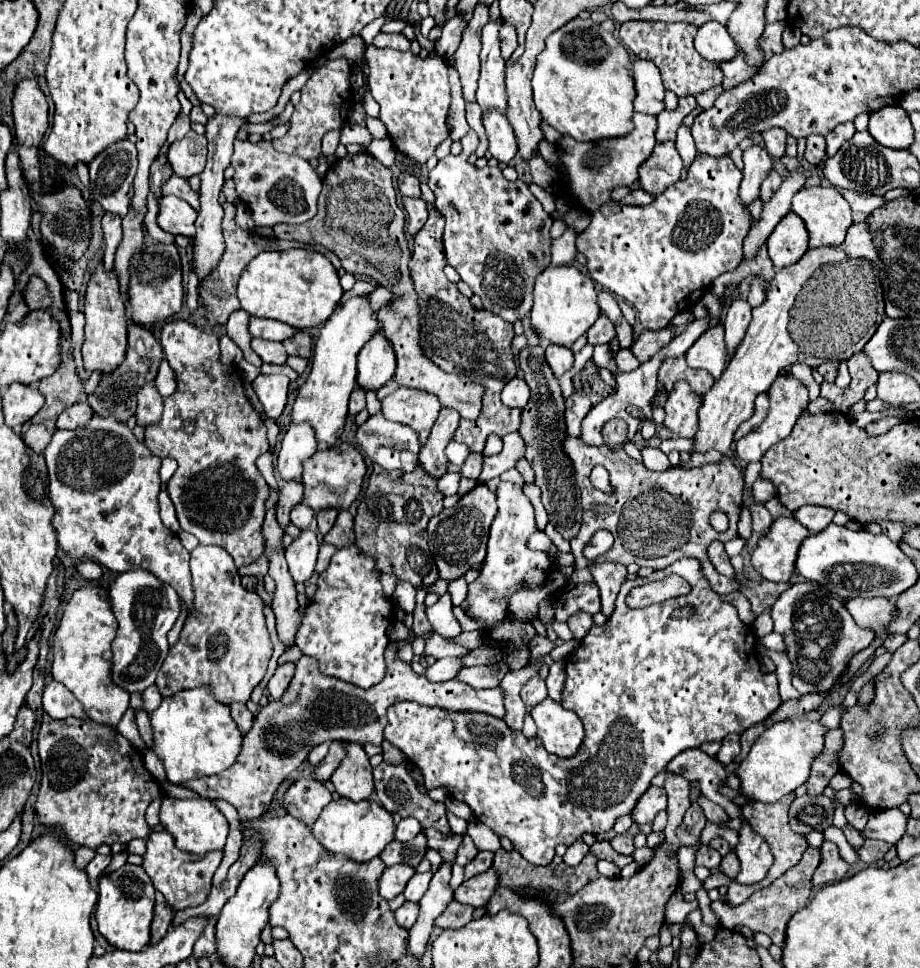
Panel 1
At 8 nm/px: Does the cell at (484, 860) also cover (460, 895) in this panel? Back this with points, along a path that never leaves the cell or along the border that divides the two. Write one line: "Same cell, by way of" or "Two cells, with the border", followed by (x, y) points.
Two cells, with the border (464, 880), (470, 879), (475, 875), (480, 875), (481, 873), (484, 873), (485, 871), (487, 871), (487, 869), (490, 869), (493, 866)

